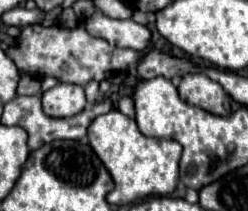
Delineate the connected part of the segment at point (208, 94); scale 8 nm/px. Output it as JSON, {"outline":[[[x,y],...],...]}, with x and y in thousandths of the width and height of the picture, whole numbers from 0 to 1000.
{"outline":[[[746,351],[722,398],[722,455],[746,483],[819,512],[867,550],[915,550],[907,427],[891,417],[891,398],[843,379],[827,351]]]}

